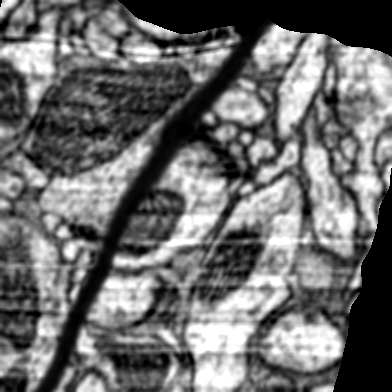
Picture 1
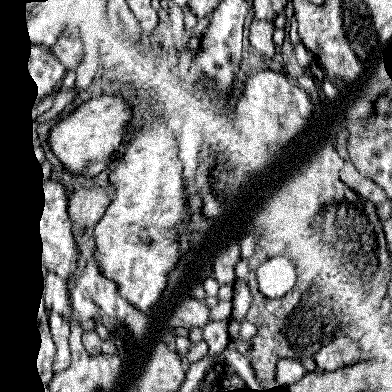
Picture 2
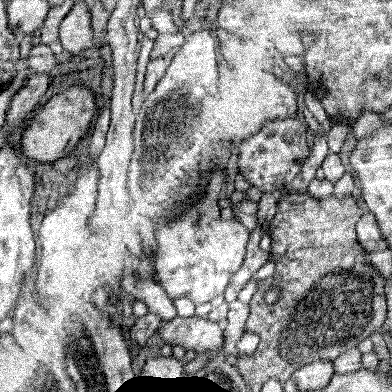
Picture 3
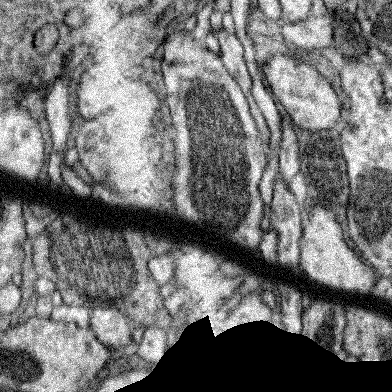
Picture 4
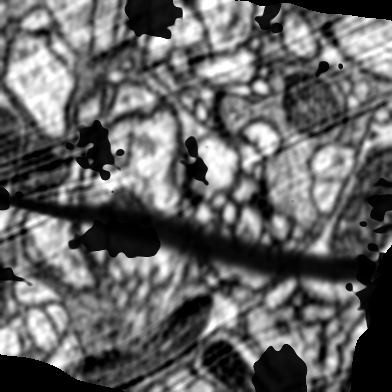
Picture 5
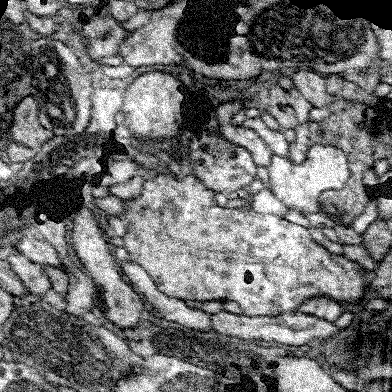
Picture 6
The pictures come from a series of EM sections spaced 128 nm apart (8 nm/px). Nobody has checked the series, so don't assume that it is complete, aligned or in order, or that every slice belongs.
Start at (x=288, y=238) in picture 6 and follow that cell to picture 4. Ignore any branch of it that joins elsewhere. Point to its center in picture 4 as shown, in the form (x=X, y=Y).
(x=218, y=151)

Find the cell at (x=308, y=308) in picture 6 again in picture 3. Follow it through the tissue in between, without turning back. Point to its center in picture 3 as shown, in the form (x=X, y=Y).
(x=196, y=257)

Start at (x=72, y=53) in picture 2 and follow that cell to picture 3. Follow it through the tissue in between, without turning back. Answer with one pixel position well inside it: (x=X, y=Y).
(x=41, y=58)

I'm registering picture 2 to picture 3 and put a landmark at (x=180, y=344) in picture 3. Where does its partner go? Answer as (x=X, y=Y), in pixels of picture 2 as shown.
(x=185, y=329)

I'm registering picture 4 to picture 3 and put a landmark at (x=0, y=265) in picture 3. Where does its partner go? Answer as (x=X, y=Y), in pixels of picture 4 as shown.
(x=391, y=234)

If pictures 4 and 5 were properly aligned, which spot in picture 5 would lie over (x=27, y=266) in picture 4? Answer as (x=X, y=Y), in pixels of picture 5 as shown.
(x=368, y=123)

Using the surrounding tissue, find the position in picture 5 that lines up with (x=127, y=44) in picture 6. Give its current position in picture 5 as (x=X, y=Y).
(x=304, y=316)

